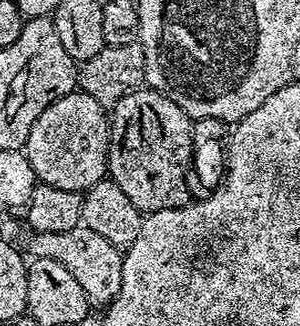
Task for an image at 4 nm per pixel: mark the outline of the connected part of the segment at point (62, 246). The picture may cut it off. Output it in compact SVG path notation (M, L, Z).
M84 225L72 228L72 232L40 232L39 234L30 232L27 235L25 253L31 259L56 260L56 264L68 268L68 272L76 276L80 288L84 288L84 296L89 300L91 307L105 308L112 300L116 300L116 294L120 292L122 283L123 251L108 244L104 236L99 236L97 232L92 232L92 228Z

